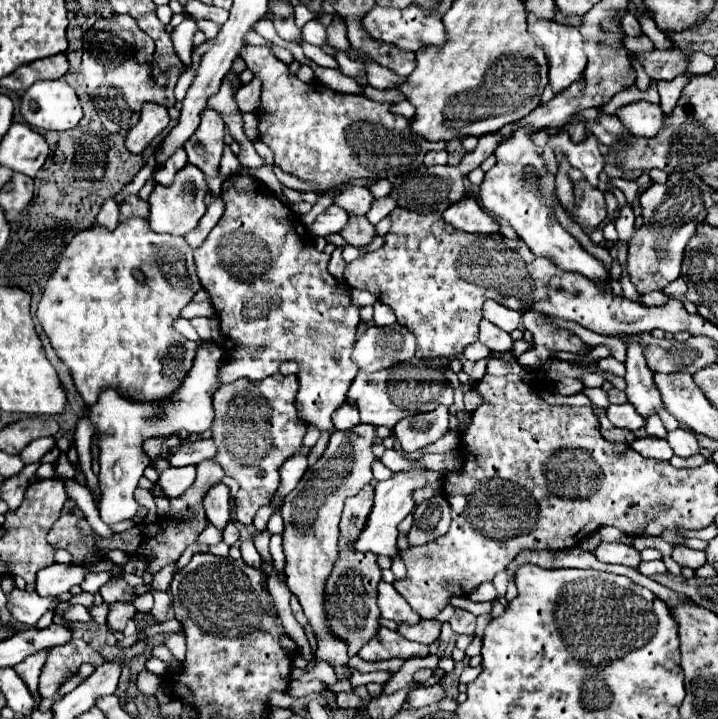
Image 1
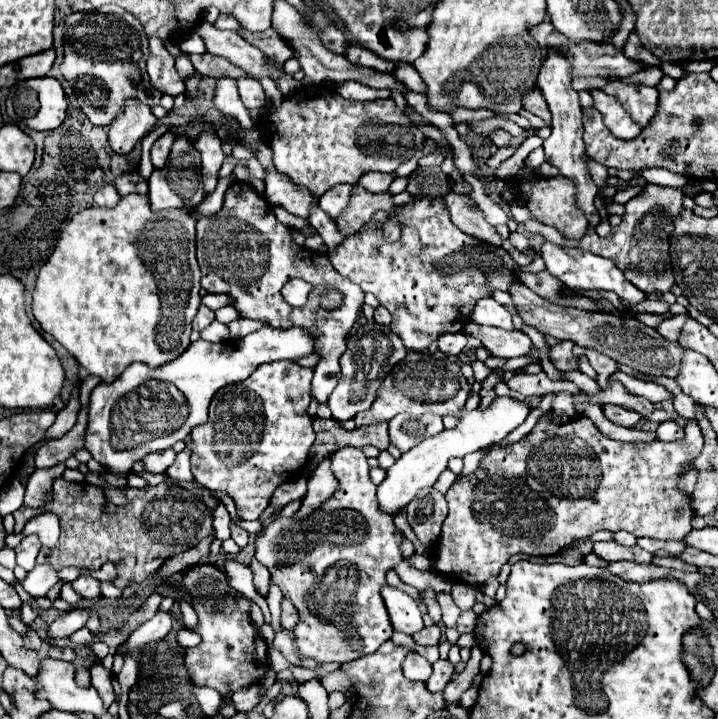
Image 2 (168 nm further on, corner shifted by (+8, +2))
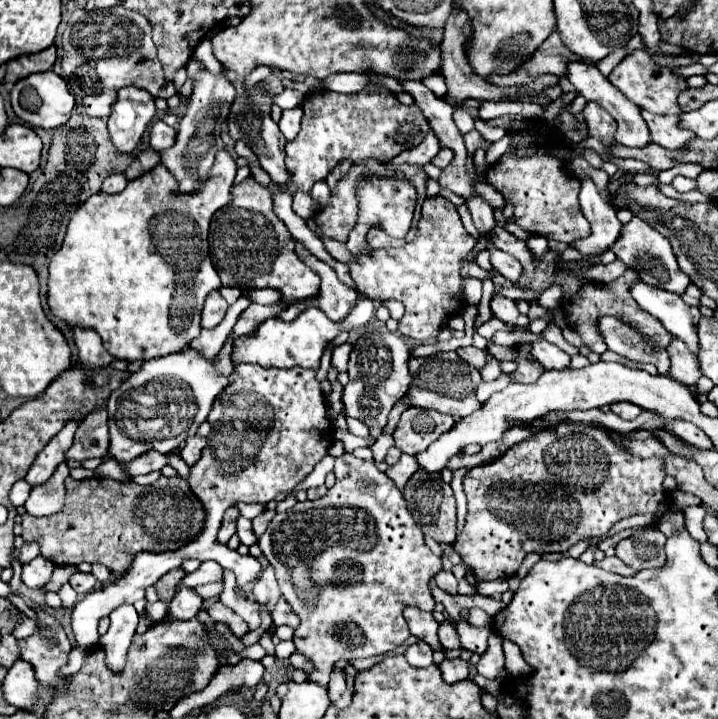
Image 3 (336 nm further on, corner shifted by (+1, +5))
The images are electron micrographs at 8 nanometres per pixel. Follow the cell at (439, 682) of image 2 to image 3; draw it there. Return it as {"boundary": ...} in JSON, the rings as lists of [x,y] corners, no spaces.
{"boundary":[[[444,659],[438,667],[446,683],[458,683],[468,679],[468,663],[462,659]]]}

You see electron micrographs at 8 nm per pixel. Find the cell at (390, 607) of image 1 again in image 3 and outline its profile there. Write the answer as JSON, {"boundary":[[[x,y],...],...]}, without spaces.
{"boundary":[[[406,607],[406,609],[404,609],[404,619],[406,619],[412,635],[424,639],[434,651],[440,649],[440,643],[438,643],[438,637],[436,637],[438,623],[436,623],[436,619],[432,617],[432,613],[422,611],[422,609],[418,609],[418,607]]]}

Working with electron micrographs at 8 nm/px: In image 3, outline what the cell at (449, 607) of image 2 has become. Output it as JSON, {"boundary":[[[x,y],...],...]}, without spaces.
{"boundary":[[[438,571],[436,573],[436,583],[438,583],[440,589],[444,589],[450,595],[456,595],[456,591],[458,591],[458,581],[450,571]]]}

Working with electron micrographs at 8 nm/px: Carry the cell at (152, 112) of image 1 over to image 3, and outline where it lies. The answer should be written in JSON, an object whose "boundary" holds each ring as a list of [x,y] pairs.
{"boundary":[[[138,87],[120,89],[108,119],[108,131],[116,149],[120,153],[132,153],[154,115],[156,105],[148,91]]]}

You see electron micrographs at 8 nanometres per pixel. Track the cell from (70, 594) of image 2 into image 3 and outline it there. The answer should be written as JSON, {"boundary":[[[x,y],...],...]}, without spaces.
{"boundary":[[[66,583],[60,591],[58,591],[60,599],[62,599],[62,607],[74,607],[78,601],[78,593],[72,589],[70,583]]]}

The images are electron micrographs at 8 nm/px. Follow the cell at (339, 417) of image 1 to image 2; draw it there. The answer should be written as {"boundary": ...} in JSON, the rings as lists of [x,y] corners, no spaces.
{"boundary":[[[367,324],[351,332],[347,340],[347,350],[341,356],[341,380],[337,388],[329,396],[329,408],[335,420],[351,420],[355,414],[369,410],[377,400],[377,390],[381,380],[391,372],[391,368],[407,356],[407,350],[397,334],[393,334],[387,326]]]}

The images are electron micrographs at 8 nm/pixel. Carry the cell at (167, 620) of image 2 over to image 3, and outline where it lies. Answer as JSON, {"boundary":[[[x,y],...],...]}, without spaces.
{"boundary":[[[182,587],[174,595],[168,613],[170,617],[184,621],[184,619],[192,619],[200,611],[200,607],[202,607],[202,597],[198,597],[190,587]]]}

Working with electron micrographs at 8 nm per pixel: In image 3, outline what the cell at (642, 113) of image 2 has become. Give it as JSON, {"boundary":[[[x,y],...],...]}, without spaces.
{"boundary":[[[642,109],[640,113],[650,129],[652,141],[664,145],[666,149],[680,149],[682,145],[686,145],[688,137],[694,137],[690,129],[684,129],[680,125],[680,115],[654,115],[646,109]]]}

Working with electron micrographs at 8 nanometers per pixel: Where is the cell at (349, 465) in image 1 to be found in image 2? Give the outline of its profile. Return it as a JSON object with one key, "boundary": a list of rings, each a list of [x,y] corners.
{"boundary":[[[325,458],[313,470],[313,474],[311,474],[311,478],[307,482],[307,494],[303,498],[303,504],[301,504],[299,512],[297,512],[297,516],[309,516],[313,510],[317,510],[323,504],[323,500],[327,500],[335,492],[337,480],[333,478],[329,466],[331,466],[331,460]]]}

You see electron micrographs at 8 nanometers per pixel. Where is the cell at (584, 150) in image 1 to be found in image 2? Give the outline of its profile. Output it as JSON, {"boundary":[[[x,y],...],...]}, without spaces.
{"boundary":[[[549,50],[549,56],[547,60],[543,62],[541,66],[541,72],[539,72],[539,78],[537,78],[537,86],[541,88],[547,104],[549,104],[549,110],[553,114],[553,120],[551,120],[551,136],[545,140],[543,148],[545,148],[545,156],[547,160],[557,166],[561,170],[561,174],[569,180],[575,182],[575,198],[577,198],[577,206],[585,212],[587,220],[589,220],[589,226],[595,228],[601,218],[599,218],[599,212],[595,208],[595,196],[599,192],[599,188],[595,186],[589,170],[587,170],[587,164],[583,160],[585,156],[585,142],[583,142],[583,122],[581,122],[581,104],[579,104],[579,96],[577,92],[571,88],[571,62],[561,56],[557,50]]]}

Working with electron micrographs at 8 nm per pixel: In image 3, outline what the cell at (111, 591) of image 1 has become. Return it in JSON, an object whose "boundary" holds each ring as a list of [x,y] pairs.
{"boundary":[[[78,571],[76,575],[72,575],[70,585],[76,589],[76,593],[88,595],[88,593],[92,593],[98,587],[98,581],[96,581],[96,577],[92,573],[80,573]]]}

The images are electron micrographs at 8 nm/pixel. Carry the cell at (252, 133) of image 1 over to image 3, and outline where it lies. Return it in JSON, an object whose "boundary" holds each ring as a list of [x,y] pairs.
{"boundary":[[[204,38],[198,43],[192,54],[192,58],[204,63],[206,69],[214,75],[218,75],[218,73],[224,71],[224,65],[216,61],[216,57],[212,51],[211,40],[208,38]]]}

